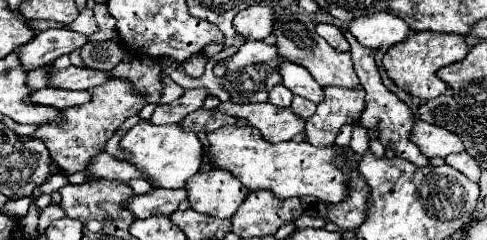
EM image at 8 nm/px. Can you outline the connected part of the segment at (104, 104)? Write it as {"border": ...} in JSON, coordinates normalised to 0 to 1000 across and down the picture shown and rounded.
{"border":[[[228,333],[228,342],[216,342],[211,358],[191,358],[183,383],[187,383],[187,417],[179,433],[129,458],[129,508],[92,508],[68,558],[47,567],[43,583],[43,592],[68,583],[68,575],[84,583],[101,617],[113,683],[133,725],[154,725],[175,708],[183,667],[195,642],[211,633],[220,583],[244,542],[244,525],[302,433],[298,408],[273,383],[269,350],[253,333]]]}

